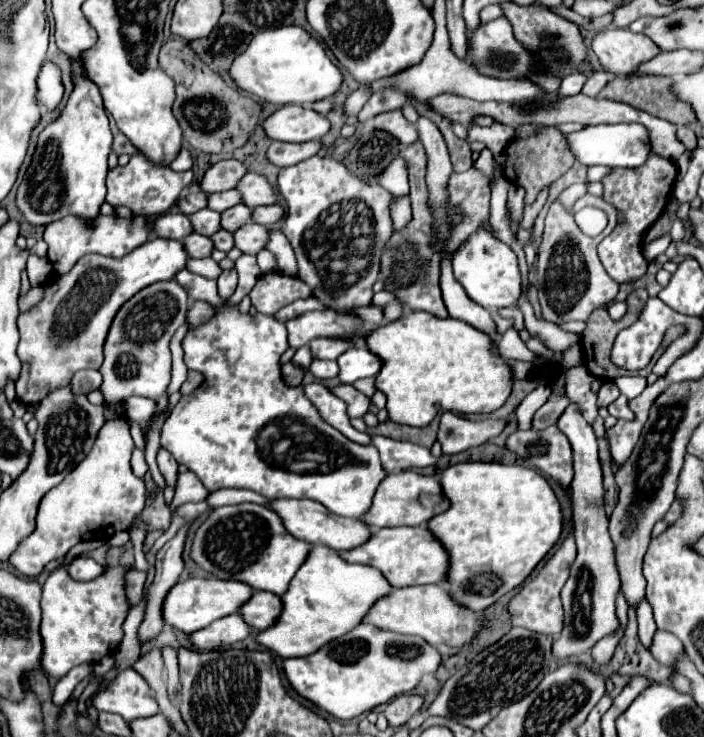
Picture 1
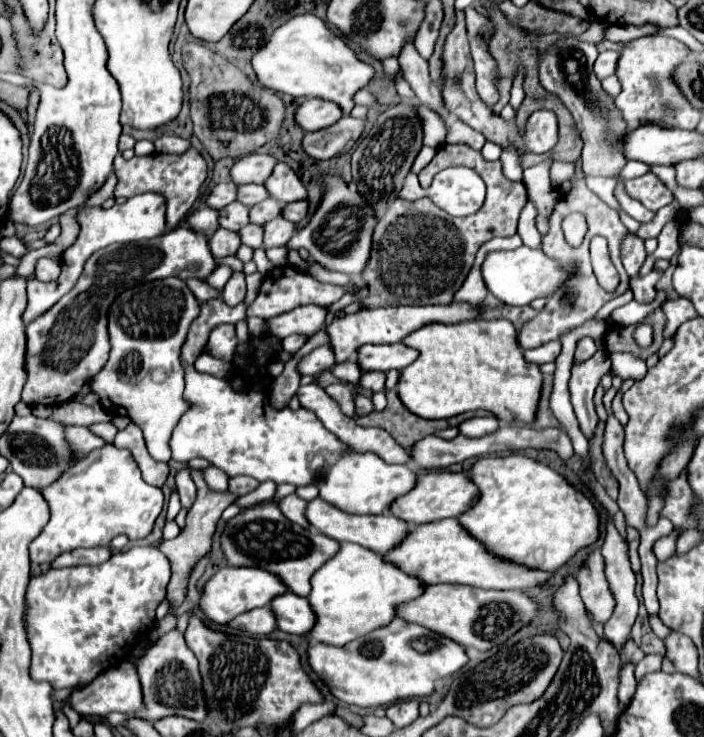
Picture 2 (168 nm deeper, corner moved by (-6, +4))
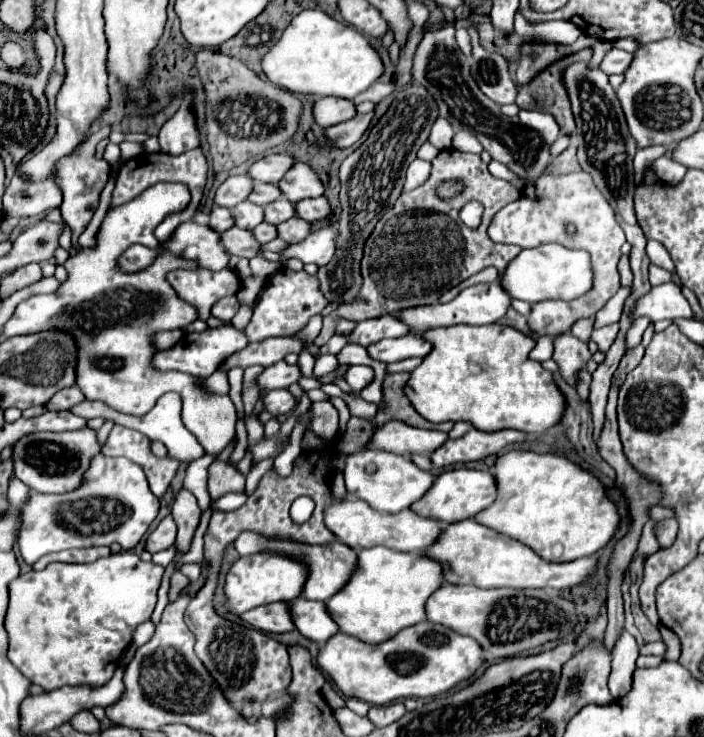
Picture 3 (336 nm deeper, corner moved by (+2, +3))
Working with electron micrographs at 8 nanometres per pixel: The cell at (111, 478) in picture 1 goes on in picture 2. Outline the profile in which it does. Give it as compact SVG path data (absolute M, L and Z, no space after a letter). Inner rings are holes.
M113 444L93 450L41 492L49 504L51 518L29 546L31 562L37 564L51 562L55 556L75 548L109 546L107 542L119 534L129 536L129 540L145 538L163 508L161 488L147 484L131 452Z

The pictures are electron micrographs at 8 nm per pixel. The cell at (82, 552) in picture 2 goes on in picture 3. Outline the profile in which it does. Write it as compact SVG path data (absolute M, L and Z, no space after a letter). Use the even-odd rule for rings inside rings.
M91 547L91 549L69 549L69 551L59 551L59 553L51 553L51 555L45 555L41 557L33 569L35 571L41 571L45 569L49 563L55 563L55 561L63 561L63 563L93 563L101 557L107 557L111 551L109 547Z

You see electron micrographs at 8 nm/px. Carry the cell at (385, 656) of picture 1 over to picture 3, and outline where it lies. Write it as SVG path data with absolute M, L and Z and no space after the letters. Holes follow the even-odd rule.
M423 621L407 627L381 645L363 643L357 637L339 633L319 651L317 663L333 677L345 697L367 701L369 705L387 705L401 697L435 697L447 693L485 663L481 645L467 635L459 635L439 623Z

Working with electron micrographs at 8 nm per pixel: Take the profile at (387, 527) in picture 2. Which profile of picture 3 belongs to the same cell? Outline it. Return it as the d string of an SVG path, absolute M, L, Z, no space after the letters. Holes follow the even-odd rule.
M359 499L333 501L325 509L325 525L331 529L331 533L335 533L335 537L339 541L343 541L345 545L349 545L355 551L383 545L389 549L413 551L413 553L429 549L439 539L439 533L443 529L441 521L421 517L411 509L403 509L401 513L379 513L379 511L371 509L365 501L359 501Z

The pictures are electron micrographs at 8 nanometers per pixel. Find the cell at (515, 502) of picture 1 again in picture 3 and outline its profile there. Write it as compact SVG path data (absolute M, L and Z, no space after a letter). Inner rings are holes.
M513 449L501 455L495 463L499 495L489 509L483 509L475 519L507 537L529 545L547 561L573 561L587 557L611 543L619 531L619 511L613 499L607 497L603 483L581 465L555 453L533 453Z

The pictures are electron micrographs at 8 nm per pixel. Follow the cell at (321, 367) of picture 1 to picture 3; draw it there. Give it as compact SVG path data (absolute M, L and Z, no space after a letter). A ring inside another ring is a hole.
M365 365L351 367L351 369L347 371L345 381L353 387L355 393L359 393L363 387L367 387L367 385L373 381L373 369L371 369L371 367L365 367Z

